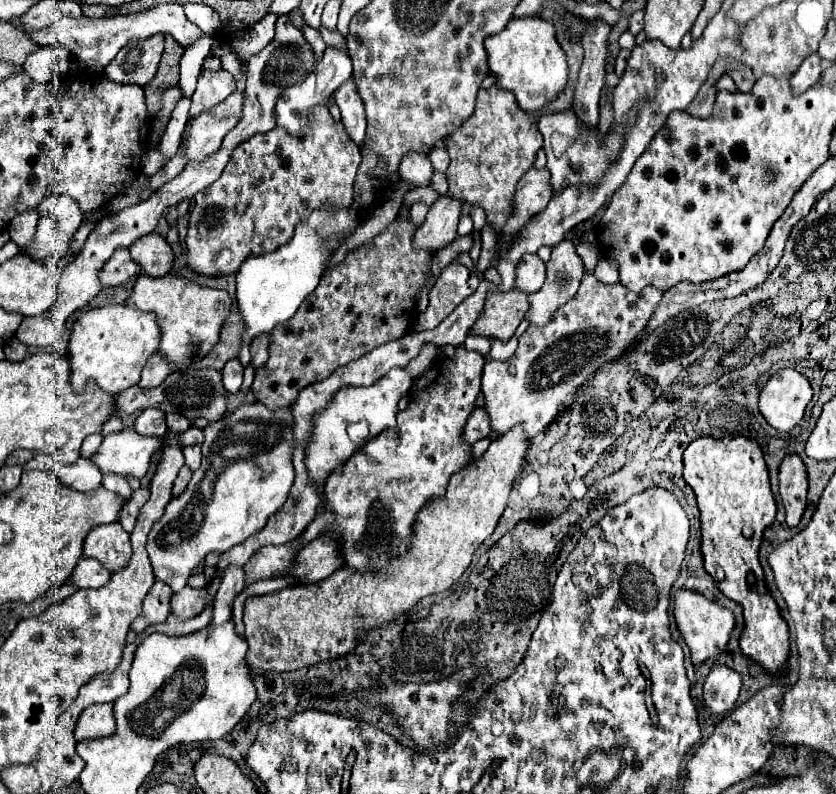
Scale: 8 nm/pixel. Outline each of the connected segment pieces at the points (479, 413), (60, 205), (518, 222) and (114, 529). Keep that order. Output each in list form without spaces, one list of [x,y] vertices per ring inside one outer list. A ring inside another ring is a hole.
[[[475,408],[465,424],[465,436],[469,442],[477,442],[491,434],[491,420],[487,420],[485,408]]]
[[[51,194],[41,202],[37,212],[37,234],[29,254],[39,260],[47,256],[67,256],[69,240],[83,220],[79,204],[69,196]]]
[[[529,168],[527,174],[517,184],[513,212],[499,234],[501,244],[505,246],[507,240],[511,240],[511,236],[515,236],[515,232],[519,232],[519,228],[523,228],[523,224],[527,224],[529,218],[543,212],[543,208],[549,204],[551,198],[553,198],[553,194],[549,188],[547,168],[541,168],[541,170]]]
[[[119,522],[97,526],[87,534],[83,554],[99,560],[109,572],[117,572],[125,568],[127,560],[131,558],[129,534]]]

